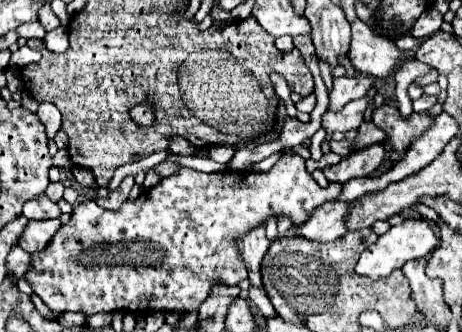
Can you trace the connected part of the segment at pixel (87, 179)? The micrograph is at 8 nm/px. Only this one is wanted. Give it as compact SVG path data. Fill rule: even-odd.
M72 165L72 175L74 175L74 179L76 179L76 181L78 181L82 187L96 187L92 173L90 173L88 169L84 169L84 167Z

